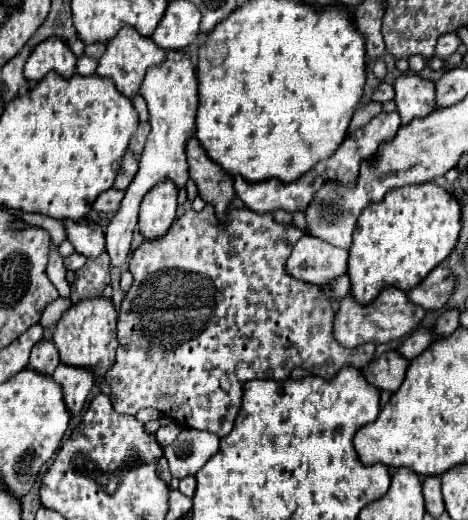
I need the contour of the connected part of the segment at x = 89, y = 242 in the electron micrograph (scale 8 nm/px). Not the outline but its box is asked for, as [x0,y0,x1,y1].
[64,219,104,259]

